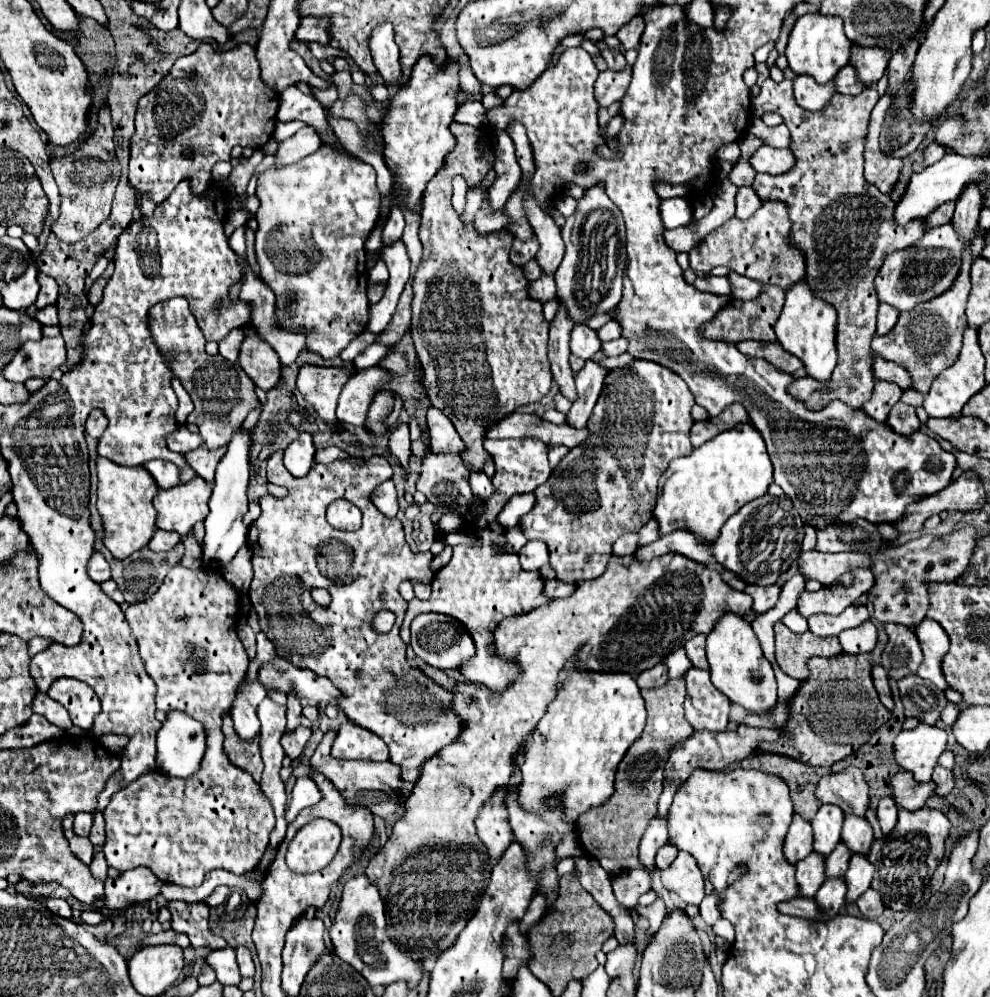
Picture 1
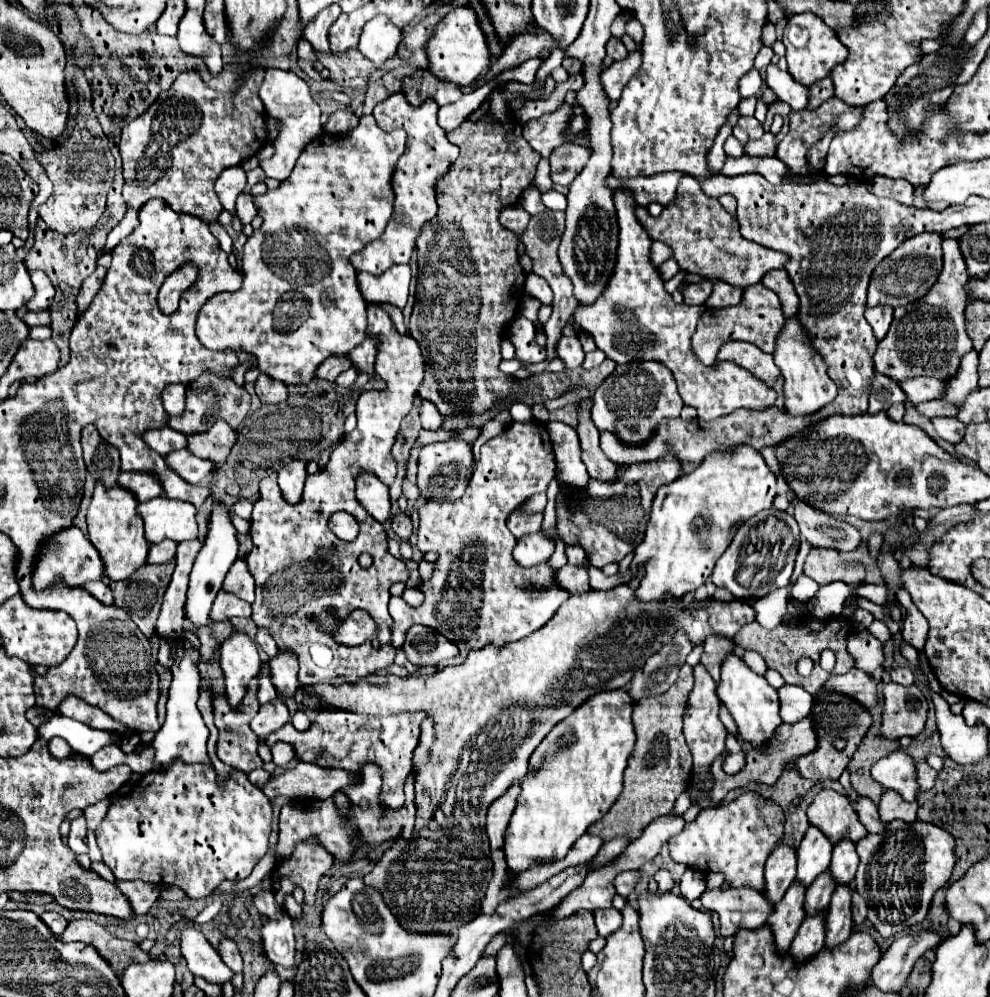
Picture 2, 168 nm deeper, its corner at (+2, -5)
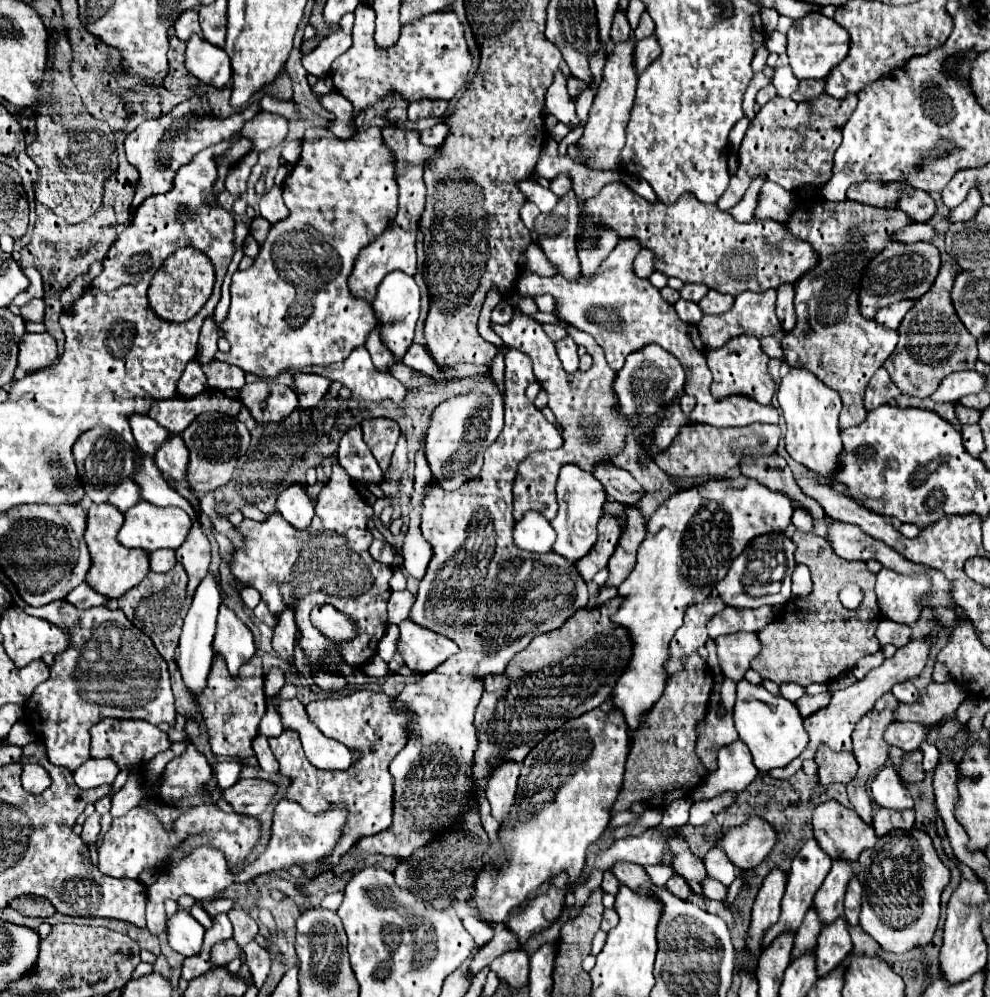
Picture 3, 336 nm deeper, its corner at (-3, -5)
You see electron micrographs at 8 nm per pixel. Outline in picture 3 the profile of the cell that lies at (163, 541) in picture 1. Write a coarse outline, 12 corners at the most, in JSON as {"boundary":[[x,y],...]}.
{"boundary":[[175,550],[149,554],[153,572],[169,572],[175,566]]}

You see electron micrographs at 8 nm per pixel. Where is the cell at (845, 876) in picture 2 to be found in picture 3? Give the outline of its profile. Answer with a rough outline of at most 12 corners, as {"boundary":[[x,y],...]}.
{"boundary":[[833,862],[811,906],[823,926],[843,916],[853,868]]}

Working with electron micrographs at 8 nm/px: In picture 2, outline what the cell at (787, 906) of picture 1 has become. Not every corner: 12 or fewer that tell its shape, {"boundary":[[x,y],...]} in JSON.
{"boundary":[[716,888],[700,896],[720,936],[758,928],[774,912],[764,894]]}

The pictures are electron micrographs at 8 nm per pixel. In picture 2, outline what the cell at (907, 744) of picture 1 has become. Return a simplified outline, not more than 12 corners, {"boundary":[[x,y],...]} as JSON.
{"boundary":[[894,750],[872,766],[872,778],[908,802],[920,790],[916,760]]}

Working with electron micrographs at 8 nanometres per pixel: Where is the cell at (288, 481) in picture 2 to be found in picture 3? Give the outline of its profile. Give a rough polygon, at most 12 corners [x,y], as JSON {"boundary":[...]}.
{"boundary":[[301,484],[279,494],[277,510],[297,530],[313,518],[313,502]]}

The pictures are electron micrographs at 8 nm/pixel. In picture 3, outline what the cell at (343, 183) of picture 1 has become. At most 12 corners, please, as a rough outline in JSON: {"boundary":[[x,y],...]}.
{"boundary":[[309,128],[289,218],[233,274],[217,360],[261,378],[343,362],[351,298],[397,210],[381,128]]}

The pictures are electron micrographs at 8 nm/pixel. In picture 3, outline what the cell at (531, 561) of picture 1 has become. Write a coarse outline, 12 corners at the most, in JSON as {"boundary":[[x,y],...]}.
{"boundary":[[529,510],[515,522],[513,540],[523,550],[551,552],[555,530]]}

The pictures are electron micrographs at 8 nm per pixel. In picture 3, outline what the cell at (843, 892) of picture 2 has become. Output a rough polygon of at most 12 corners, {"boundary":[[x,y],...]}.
{"boundary":[[845,918],[825,926],[815,948],[817,976],[845,962],[851,936]]}

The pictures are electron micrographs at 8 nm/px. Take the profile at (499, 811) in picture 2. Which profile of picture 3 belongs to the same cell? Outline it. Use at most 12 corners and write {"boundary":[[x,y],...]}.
{"boundary":[[519,762],[493,768],[487,800],[501,824],[515,802]]}

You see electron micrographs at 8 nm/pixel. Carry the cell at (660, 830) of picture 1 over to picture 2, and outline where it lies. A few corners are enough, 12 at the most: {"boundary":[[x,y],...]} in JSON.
{"boundary":[[640,870],[616,876],[616,892],[630,896],[642,880]]}

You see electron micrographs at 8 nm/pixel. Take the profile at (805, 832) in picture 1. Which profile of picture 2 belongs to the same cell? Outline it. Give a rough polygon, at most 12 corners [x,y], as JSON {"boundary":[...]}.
{"boundary":[[780,842],[766,860],[766,898],[776,904],[796,878],[796,850]]}

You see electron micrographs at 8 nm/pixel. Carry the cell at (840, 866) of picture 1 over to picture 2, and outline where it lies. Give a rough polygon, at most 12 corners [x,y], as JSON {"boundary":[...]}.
{"boundary":[[826,870],[806,892],[806,914],[826,910],[836,880]]}

